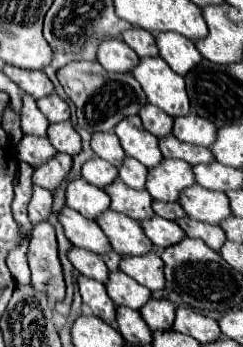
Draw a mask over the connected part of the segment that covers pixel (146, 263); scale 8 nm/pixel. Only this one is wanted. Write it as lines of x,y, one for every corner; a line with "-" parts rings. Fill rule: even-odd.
149,251
139,257
123,257
119,263
119,269
151,291
163,289
165,285
163,261
155,251

